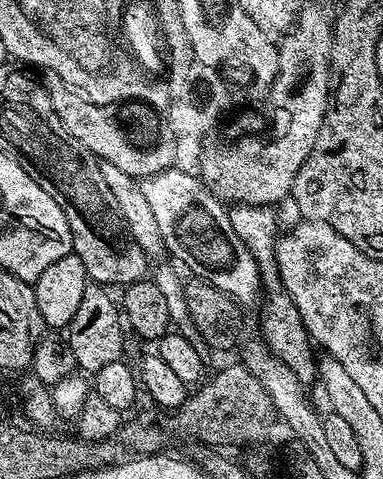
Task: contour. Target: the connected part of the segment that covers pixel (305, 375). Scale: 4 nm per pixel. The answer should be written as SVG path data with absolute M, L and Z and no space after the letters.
M232 203L227 208L227 213L233 230L237 230L237 238L241 238L241 242L245 242L249 254L253 256L253 262L259 264L259 283L266 296L268 292L267 309L259 316L259 332L263 335L260 336L262 343L266 344L267 349L277 358L281 358L281 362L285 362L285 366L289 366L289 370L293 370L293 374L297 376L300 383L304 386L310 386L313 382L315 384L317 372L313 367L313 358L311 362L313 341L307 334L307 328L303 325L303 319L293 298L289 298L289 294L283 291L283 283L277 270L275 261L277 232L274 232L277 223L274 207Z

